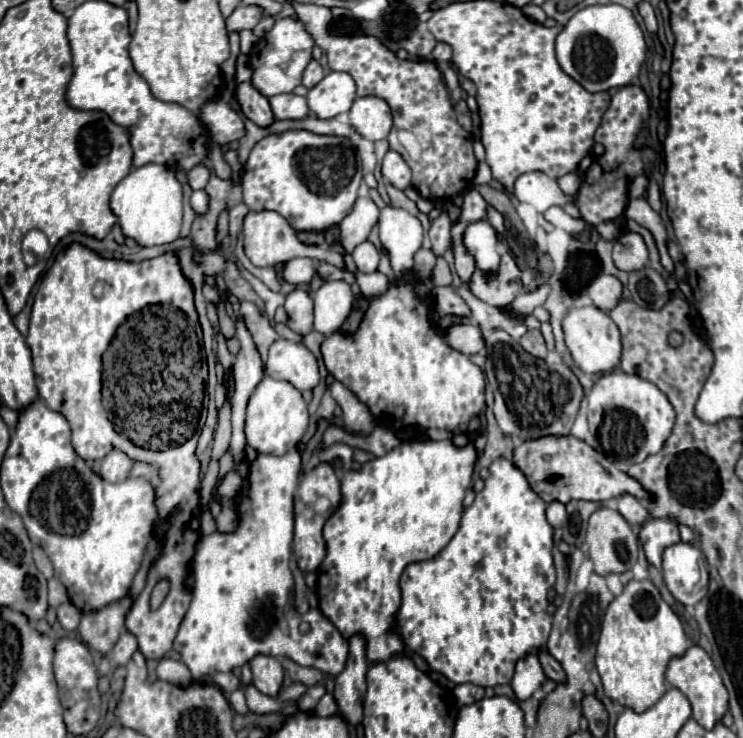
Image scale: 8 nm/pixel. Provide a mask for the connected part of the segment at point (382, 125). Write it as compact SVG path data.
M359 97L349 111L351 127L369 141L385 139L393 127L389 105L379 97Z

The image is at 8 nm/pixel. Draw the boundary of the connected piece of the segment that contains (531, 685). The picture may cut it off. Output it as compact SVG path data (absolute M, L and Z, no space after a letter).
M527 655L517 661L517 669L515 669L511 687L519 701L529 699L543 685L543 681L545 681L545 673L543 673L543 667L537 655Z

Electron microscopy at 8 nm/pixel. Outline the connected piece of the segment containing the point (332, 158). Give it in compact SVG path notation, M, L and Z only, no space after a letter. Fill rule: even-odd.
M289 129L253 145L243 167L243 203L251 211L277 211L295 231L327 231L351 211L361 179L361 163L349 137Z

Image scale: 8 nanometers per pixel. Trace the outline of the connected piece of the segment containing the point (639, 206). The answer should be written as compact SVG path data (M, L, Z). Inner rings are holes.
M639 197L639 199L629 199L629 203L627 203L623 215L629 217L629 219L633 219L633 221L637 221L637 223L643 225L643 227L647 227L647 229L653 233L660 253L661 264L668 272L673 273L675 263L671 261L671 257L669 253L667 253L668 235L665 233L665 227L663 227L663 221L661 221L659 213L655 213L655 211L649 207L649 203L647 203L643 197Z

